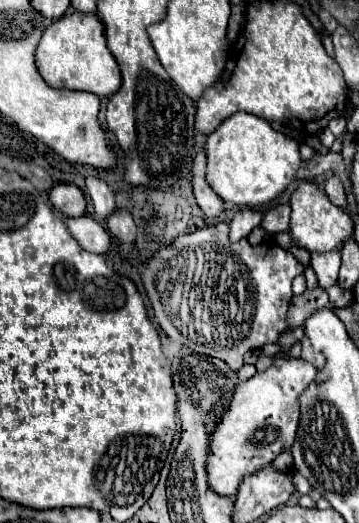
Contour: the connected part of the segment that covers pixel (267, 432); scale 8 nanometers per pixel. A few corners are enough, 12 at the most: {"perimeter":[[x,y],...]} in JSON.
{"perimeter":[[274,357],[238,383],[208,441],[208,487],[242,475],[290,449],[298,395],[316,377]]}

